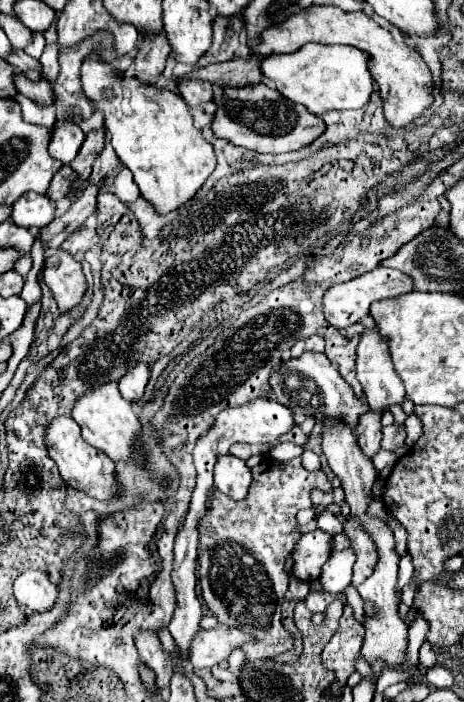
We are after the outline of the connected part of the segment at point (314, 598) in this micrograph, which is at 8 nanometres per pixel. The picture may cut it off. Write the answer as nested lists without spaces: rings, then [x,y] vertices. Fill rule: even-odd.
[[[309,592],[309,596],[305,598],[305,606],[311,612],[325,612],[325,608],[335,600],[333,594],[321,594],[321,592]]]

